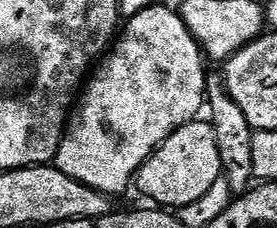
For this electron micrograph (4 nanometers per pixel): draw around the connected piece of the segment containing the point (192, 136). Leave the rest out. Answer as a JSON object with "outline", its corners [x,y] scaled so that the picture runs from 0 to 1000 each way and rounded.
{"outline":[[[708,522],[690,531],[675,548],[653,553],[639,575],[625,575],[625,592],[610,592],[588,623],[560,649],[560,667],[545,675],[545,693],[531,706],[516,711],[516,728],[502,741],[502,754],[487,763],[480,781],[484,825],[502,825],[509,842],[520,846],[523,860],[534,864],[534,886],[556,890],[574,908],[599,908],[617,925],[643,925],[646,917],[668,908],[671,895],[708,890],[747,838],[755,838],[755,820],[769,816],[769,803],[780,803],[783,785],[805,768],[805,719],[798,715],[798,680],[783,662],[783,610],[769,592],[769,575],[762,570],[758,544],[744,526]]]}

